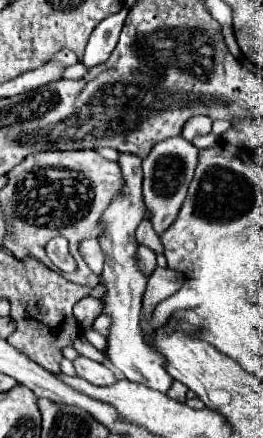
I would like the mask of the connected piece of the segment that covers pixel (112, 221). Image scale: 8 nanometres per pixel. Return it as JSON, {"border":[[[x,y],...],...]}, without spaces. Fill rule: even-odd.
{"border":[[[121,153],[119,157],[119,167],[123,171],[125,177],[125,187],[123,193],[111,203],[111,207],[105,213],[105,235],[99,237],[101,249],[105,253],[105,267],[103,267],[103,281],[107,285],[107,293],[101,299],[105,303],[105,311],[113,317],[113,325],[111,325],[111,337],[113,337],[113,345],[109,349],[109,361],[117,367],[117,371],[135,383],[143,383],[151,389],[157,389],[161,393],[165,393],[171,387],[173,377],[167,373],[165,369],[165,361],[163,357],[147,343],[147,339],[143,337],[141,331],[141,299],[145,293],[145,285],[147,279],[141,275],[141,271],[137,269],[137,239],[135,239],[135,229],[143,219],[143,203],[141,203],[141,181],[143,181],[143,169],[141,169],[143,159],[135,157],[135,155],[127,155]]]}

